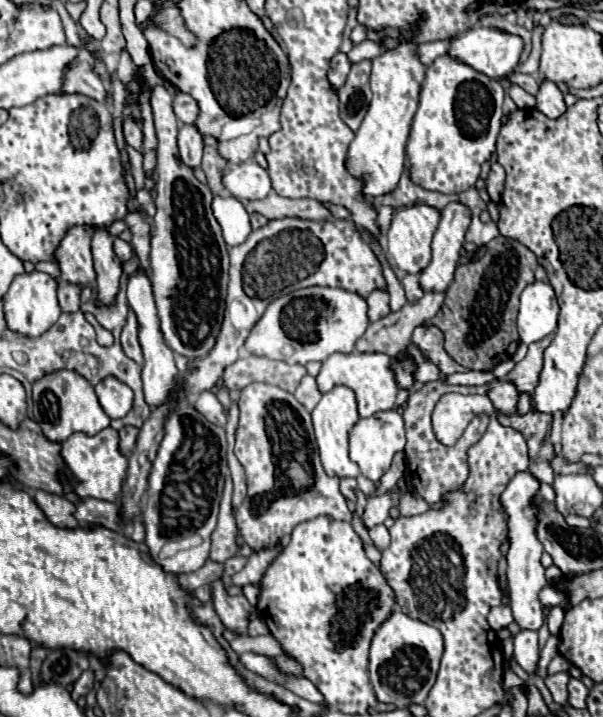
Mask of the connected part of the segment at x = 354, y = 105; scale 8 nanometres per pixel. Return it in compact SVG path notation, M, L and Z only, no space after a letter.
M368 59L354 63L344 87L340 87L340 117L342 121L356 131L368 111L372 91L370 91L370 67L372 63Z

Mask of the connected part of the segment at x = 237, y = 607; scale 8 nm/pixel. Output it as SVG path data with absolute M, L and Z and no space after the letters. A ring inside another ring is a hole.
M212 581L212 599L216 613L220 615L226 629L236 631L238 635L244 635L248 629L248 615L252 611L252 605L246 601L246 597L232 597L228 595L222 581Z

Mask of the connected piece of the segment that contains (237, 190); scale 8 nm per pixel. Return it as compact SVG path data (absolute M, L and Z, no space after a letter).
M244 161L238 165L230 165L222 173L222 185L240 201L256 201L264 199L270 189L270 175L256 161Z

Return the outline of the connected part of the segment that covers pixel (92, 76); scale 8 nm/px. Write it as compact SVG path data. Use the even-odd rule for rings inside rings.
M76 59L76 63L72 63L72 67L68 67L64 85L60 91L62 93L82 93L96 101L108 99L108 85L102 83L102 79L92 71L90 63L84 59Z

